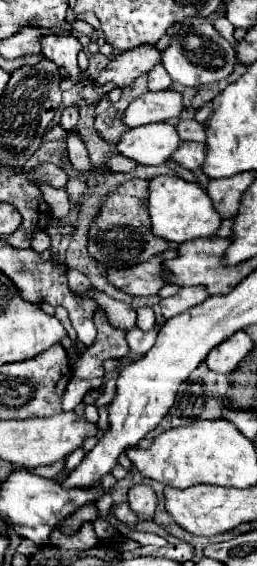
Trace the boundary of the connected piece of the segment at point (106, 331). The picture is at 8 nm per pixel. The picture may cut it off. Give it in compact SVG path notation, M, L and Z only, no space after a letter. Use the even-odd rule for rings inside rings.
M98 308L98 316L94 316L94 324L98 328L96 342L84 350L84 354L74 364L76 378L102 378L104 362L110 358L124 358L130 348L126 344L126 332L118 330L106 318L106 312Z

